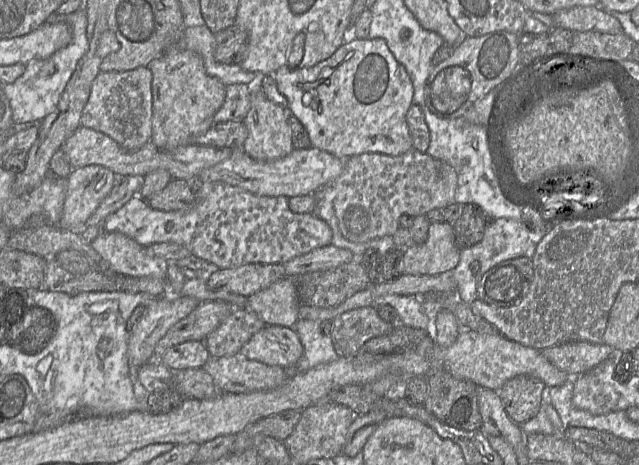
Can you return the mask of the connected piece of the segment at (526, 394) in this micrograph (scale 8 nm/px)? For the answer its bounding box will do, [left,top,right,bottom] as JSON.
[497,374,546,425]

